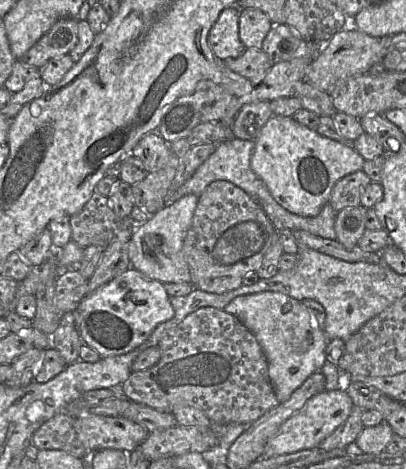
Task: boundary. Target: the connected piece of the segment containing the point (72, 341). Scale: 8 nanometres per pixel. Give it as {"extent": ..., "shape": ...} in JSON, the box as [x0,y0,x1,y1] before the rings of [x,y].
{"extent":[49,312,83,365],"shape":[[[74,312],[64,314],[60,320],[60,325],[49,337],[51,338],[51,348],[59,351],[67,365],[79,360],[83,340],[75,325]]]}

